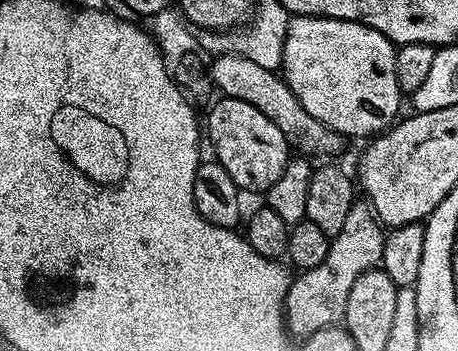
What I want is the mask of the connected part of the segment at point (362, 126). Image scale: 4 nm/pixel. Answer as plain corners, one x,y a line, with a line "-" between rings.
291,16
288,35
284,39
281,76
285,77
288,87
304,103
308,115
320,119
332,131
341,133
343,138
373,138
386,132
399,120
398,108
402,105
404,94
396,77
396,46
380,31
360,24
359,21
345,21
335,17

